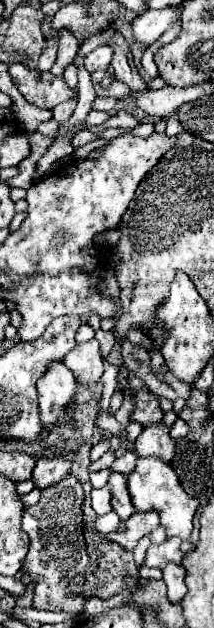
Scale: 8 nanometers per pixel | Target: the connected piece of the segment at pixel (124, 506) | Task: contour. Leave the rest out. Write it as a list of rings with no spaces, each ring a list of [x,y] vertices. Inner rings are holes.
[[[113,473],[109,477],[109,485],[113,485],[113,511],[121,521],[129,519],[135,513],[135,507],[131,507],[131,495],[127,495],[127,477],[121,473]]]

